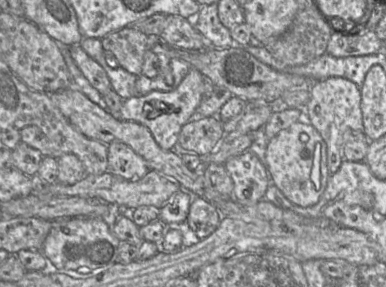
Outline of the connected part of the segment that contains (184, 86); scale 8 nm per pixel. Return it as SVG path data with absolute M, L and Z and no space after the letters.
M191 68L179 86L172 91L152 91L145 96L125 99L119 120L134 121L146 126L161 149L175 150L182 127L192 119L203 99L203 81L203 74Z

